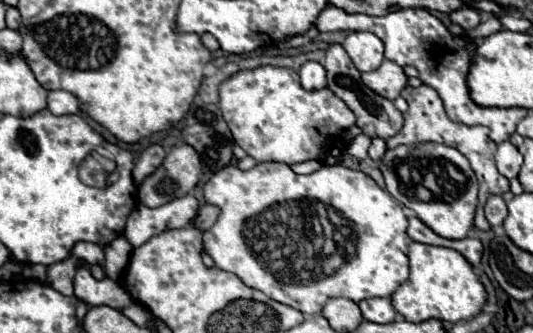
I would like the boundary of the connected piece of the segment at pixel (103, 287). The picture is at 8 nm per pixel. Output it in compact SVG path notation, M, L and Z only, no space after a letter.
M86 267L78 269L74 279L74 295L82 301L86 301L90 307L94 305L110 305L116 309L126 309L134 303L130 293L112 279L96 281Z

